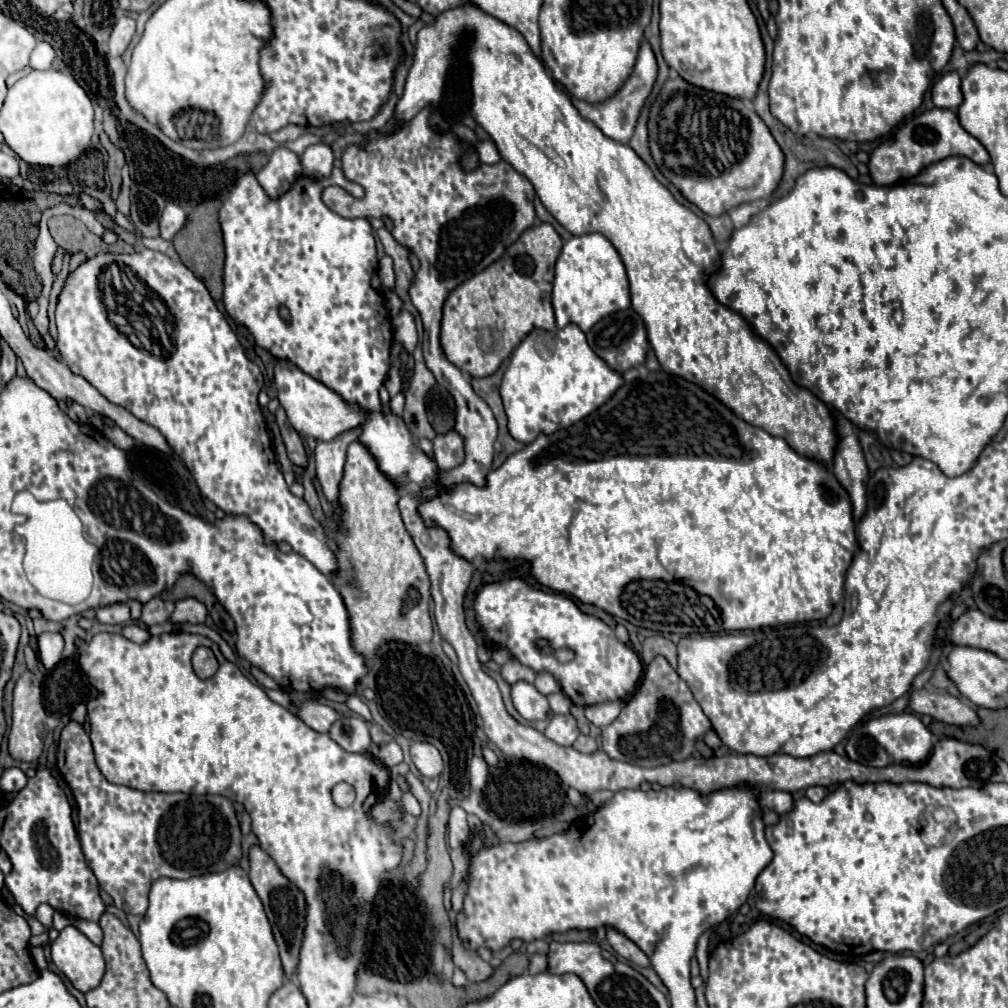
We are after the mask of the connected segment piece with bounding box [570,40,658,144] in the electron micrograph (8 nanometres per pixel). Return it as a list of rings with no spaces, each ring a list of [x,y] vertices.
[[[646,40],[642,44],[642,48],[640,48],[640,54],[638,54],[638,60],[636,60],[636,66],[634,66],[632,74],[628,76],[628,80],[622,84],[622,88],[614,96],[610,96],[610,98],[606,98],[602,102],[594,102],[594,104],[584,102],[584,100],[578,100],[574,96],[570,96],[570,100],[576,106],[576,110],[580,112],[580,116],[584,116],[586,120],[590,120],[604,136],[608,136],[610,140],[616,140],[620,144],[628,144],[628,140],[630,140],[630,136],[634,132],[634,126],[636,126],[640,108],[642,108],[644,100],[648,98],[648,94],[650,94],[650,90],[654,86],[656,74],[658,74],[656,58],[654,58],[654,52],[650,50],[650,44]]]

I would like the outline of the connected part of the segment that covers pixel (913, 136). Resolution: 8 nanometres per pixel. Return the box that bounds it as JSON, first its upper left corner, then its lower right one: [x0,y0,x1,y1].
[868,108,990,184]

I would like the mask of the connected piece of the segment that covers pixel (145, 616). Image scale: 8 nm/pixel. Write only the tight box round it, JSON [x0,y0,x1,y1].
[140,598,174,626]

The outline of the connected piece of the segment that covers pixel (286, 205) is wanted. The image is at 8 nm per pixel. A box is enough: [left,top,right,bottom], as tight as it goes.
[220,168,394,412]

